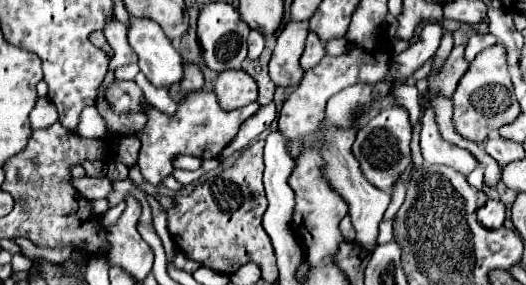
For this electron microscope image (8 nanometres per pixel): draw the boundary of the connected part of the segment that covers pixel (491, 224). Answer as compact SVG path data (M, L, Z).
M489 199L481 209L479 209L479 221L487 229L499 229L505 221L505 205L501 201Z

